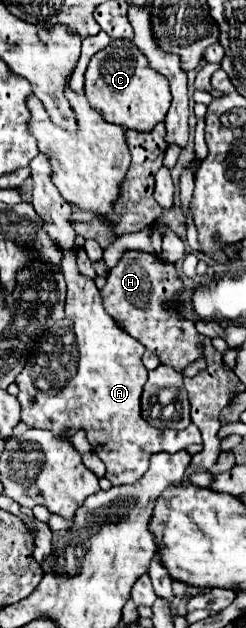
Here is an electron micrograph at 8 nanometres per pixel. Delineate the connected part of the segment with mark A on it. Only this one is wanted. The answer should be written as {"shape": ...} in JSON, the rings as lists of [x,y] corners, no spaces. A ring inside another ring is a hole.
{"shape":[[[40,152],[34,156],[34,160],[30,160],[30,168],[34,182],[32,206],[42,218],[42,228],[62,252],[60,264],[68,284],[68,298],[66,318],[52,326],[42,340],[38,340],[36,352],[28,358],[26,368],[16,376],[16,384],[20,388],[18,402],[22,406],[22,422],[30,428],[52,430],[54,434],[64,430],[76,432],[78,428],[86,430],[92,450],[106,464],[106,478],[114,486],[136,484],[146,472],[148,458],[154,452],[178,452],[190,444],[200,444],[200,432],[194,428],[194,424],[190,424],[186,430],[158,430],[142,420],[140,394],[148,380],[146,368],[142,364],[142,354],[146,348],[118,328],[114,318],[104,310],[94,280],[80,274],[74,250],[76,232],[70,220],[72,208],[66,204],[66,200],[62,200],[52,182],[54,172],[48,156]],[[30,370],[44,378],[48,390],[36,386],[34,374],[30,374]]]}

